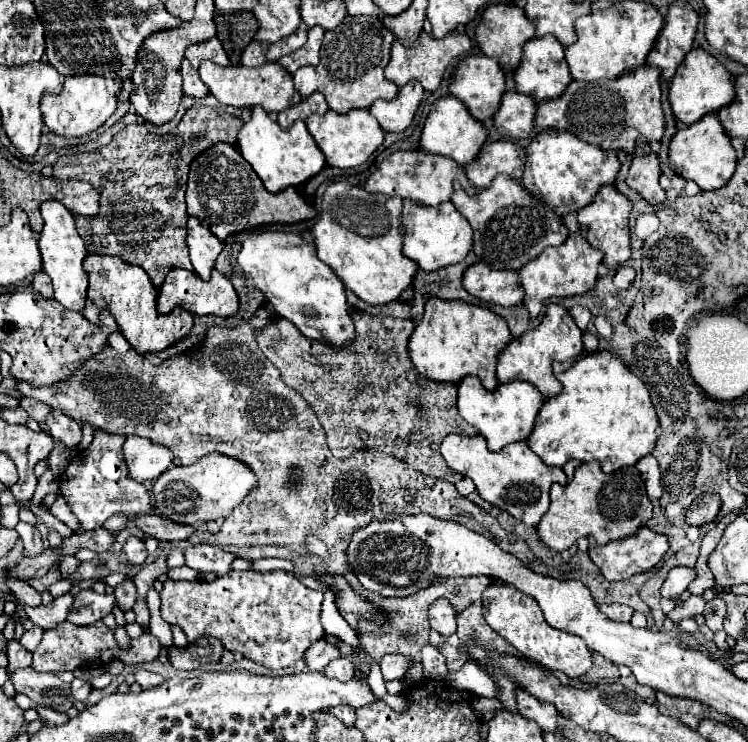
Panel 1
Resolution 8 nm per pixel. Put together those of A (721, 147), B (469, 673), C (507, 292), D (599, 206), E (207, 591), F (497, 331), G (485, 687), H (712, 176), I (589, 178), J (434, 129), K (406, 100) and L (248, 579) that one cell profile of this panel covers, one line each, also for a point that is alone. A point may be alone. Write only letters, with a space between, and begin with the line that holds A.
A H
B G
C
D
E L
F
I
J
K

